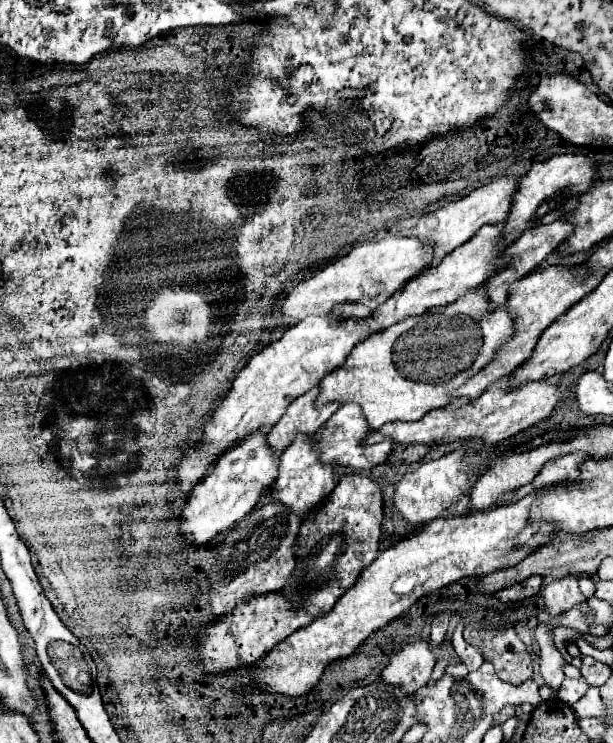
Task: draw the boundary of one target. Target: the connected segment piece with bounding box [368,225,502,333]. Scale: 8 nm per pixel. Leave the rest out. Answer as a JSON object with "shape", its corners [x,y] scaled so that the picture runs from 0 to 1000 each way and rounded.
{"shape":[[[793,303],[786,306],[763,327],[750,330],[744,338],[728,343],[711,359],[698,359],[698,365],[679,370],[679,376],[669,376],[662,386],[653,386],[639,400],[633,400],[604,427],[600,440],[607,440],[607,448],[626,445],[643,435],[653,435],[672,424],[688,424],[692,419],[705,413],[728,413],[731,408],[741,408],[747,400],[754,400],[763,389],[786,386],[793,376],[809,365],[803,354],[819,343],[816,332],[816,303]]]}

